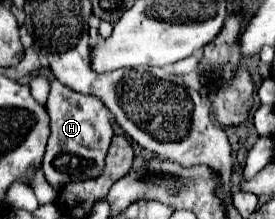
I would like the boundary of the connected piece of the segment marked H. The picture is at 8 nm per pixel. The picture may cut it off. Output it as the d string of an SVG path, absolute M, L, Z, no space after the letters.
M53 80L47 100L47 112L51 118L51 136L43 156L43 174L53 190L59 192L71 182L99 176L103 172L105 154L113 136L111 118L101 100L97 100L95 96L79 94Z

